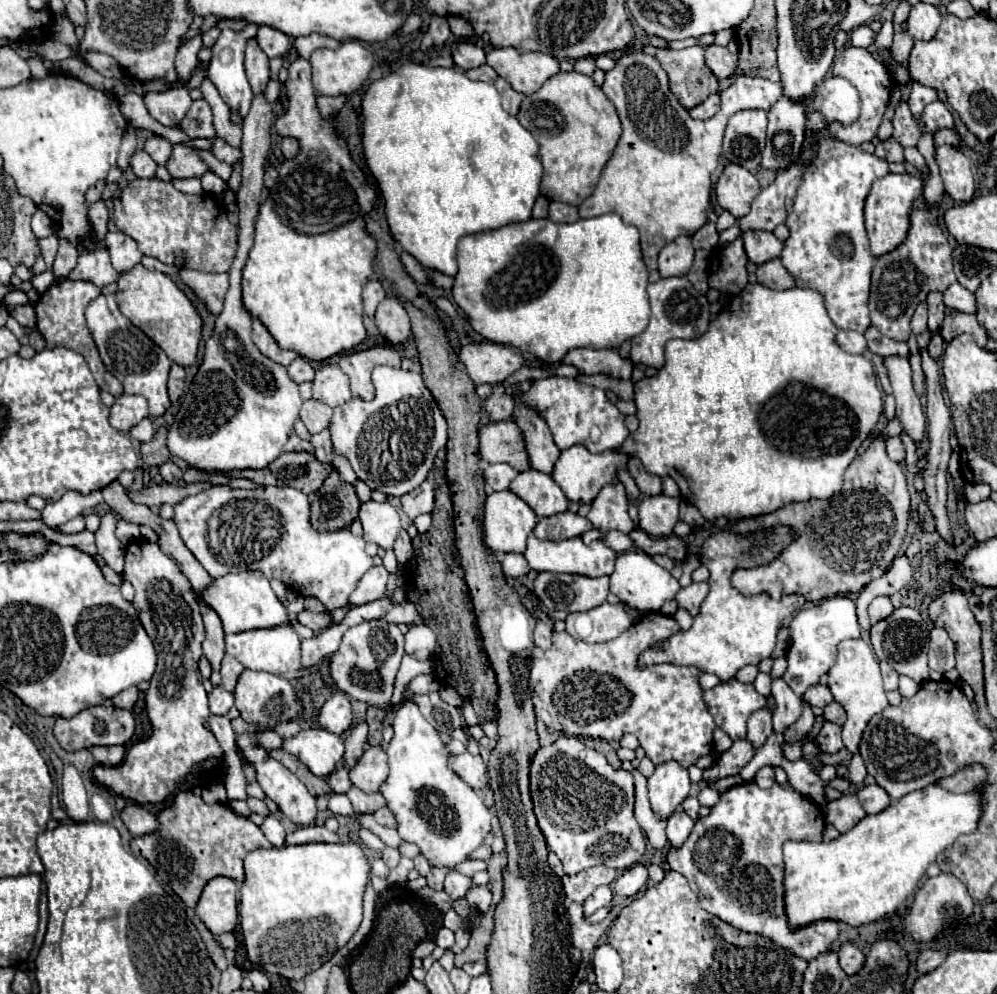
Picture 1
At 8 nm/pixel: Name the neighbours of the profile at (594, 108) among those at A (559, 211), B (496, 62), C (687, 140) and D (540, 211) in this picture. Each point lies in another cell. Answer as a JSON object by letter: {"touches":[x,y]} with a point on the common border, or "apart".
{"A":{"touches":[566,203]},"B":{"touches":[543,83]},"C":{"touches":[613,148]},"D":{"touches":[545,197]}}

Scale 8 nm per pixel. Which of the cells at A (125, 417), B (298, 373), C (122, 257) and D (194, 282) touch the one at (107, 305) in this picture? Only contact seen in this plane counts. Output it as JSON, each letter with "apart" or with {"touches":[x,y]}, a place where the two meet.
{"A":{"touches":[143,397]},"B":"apart","C":"apart","D":"apart"}

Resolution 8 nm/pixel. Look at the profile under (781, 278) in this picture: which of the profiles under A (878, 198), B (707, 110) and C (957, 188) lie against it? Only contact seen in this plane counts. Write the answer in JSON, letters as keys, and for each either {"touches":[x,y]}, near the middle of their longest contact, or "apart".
{"A":"apart","B":"apart","C":"apart"}

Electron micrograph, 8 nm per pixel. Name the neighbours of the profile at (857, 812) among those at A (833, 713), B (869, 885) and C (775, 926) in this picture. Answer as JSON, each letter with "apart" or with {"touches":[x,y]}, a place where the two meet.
{"A":"apart","B":{"touches":[854,825]},"C":{"touches":[824,816]}}

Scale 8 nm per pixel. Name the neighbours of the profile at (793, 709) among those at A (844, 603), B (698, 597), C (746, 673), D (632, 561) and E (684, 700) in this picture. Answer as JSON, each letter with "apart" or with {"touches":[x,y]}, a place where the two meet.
{"A":{"touches":[791,687]},"B":"apart","C":"apart","D":"apart","E":"apart"}

